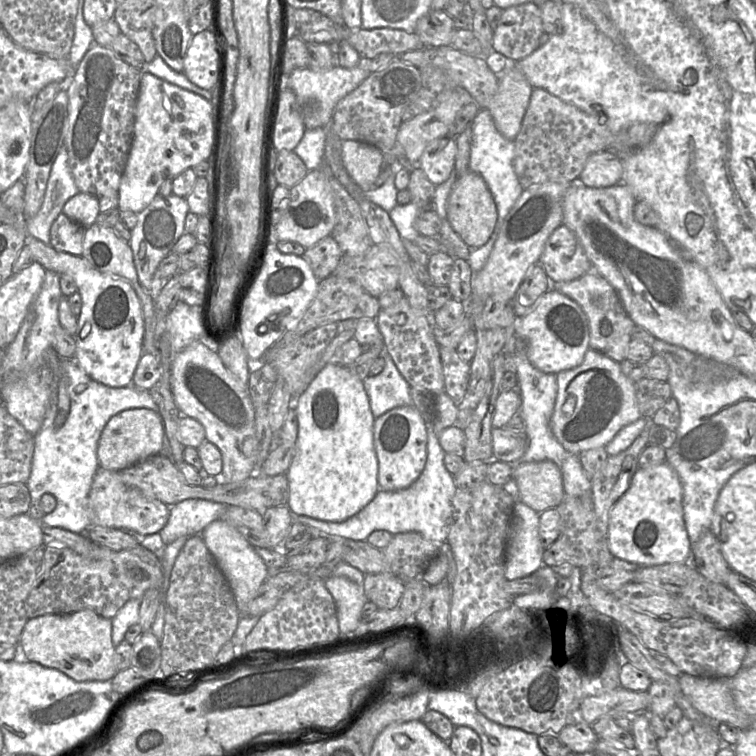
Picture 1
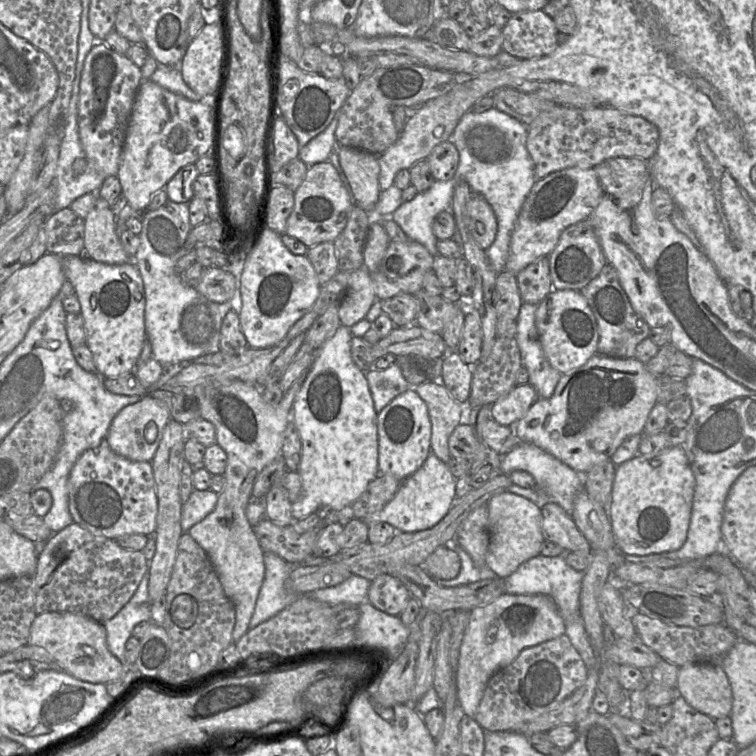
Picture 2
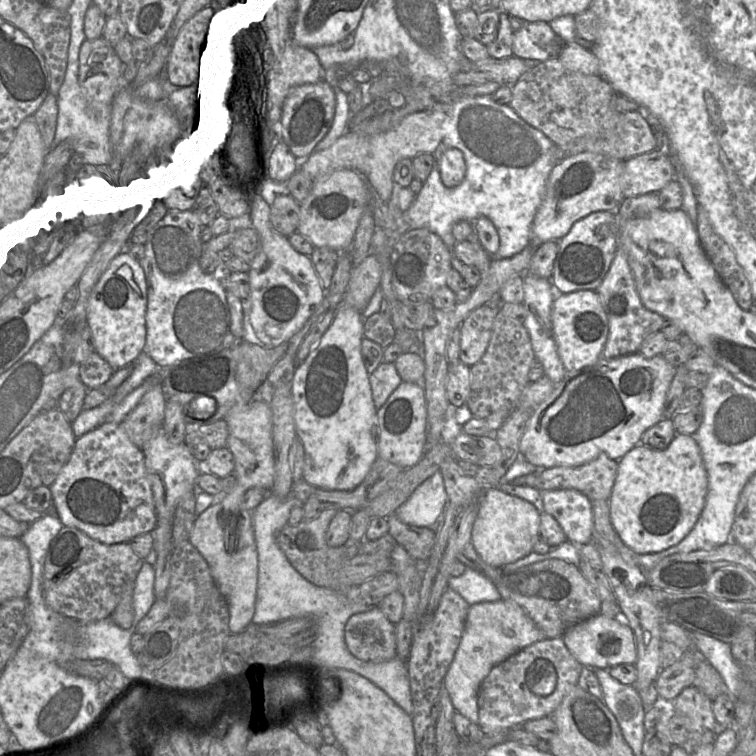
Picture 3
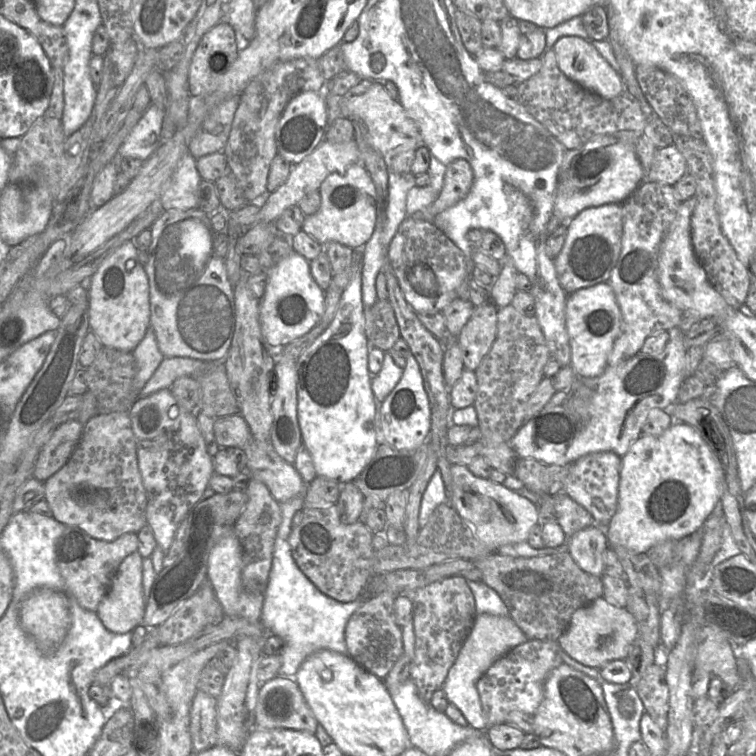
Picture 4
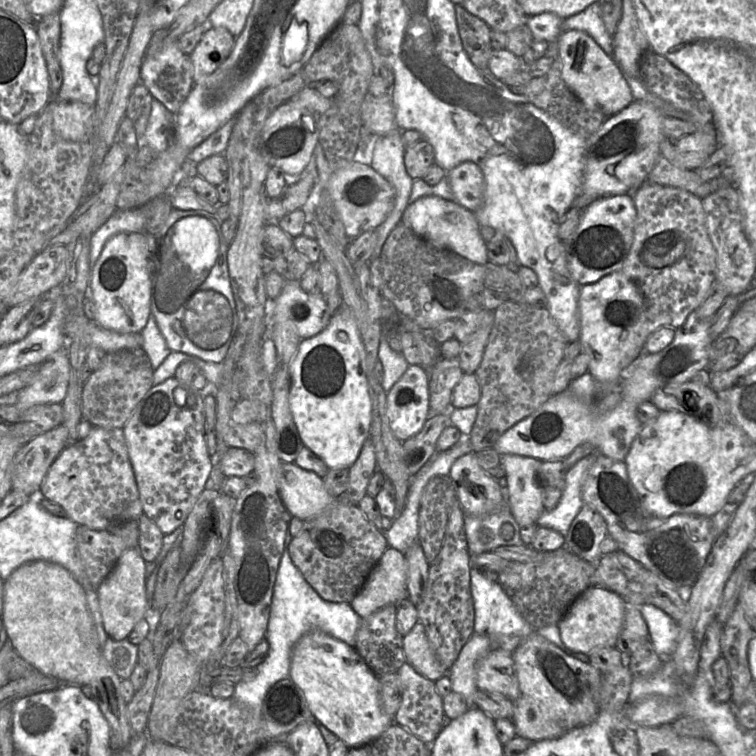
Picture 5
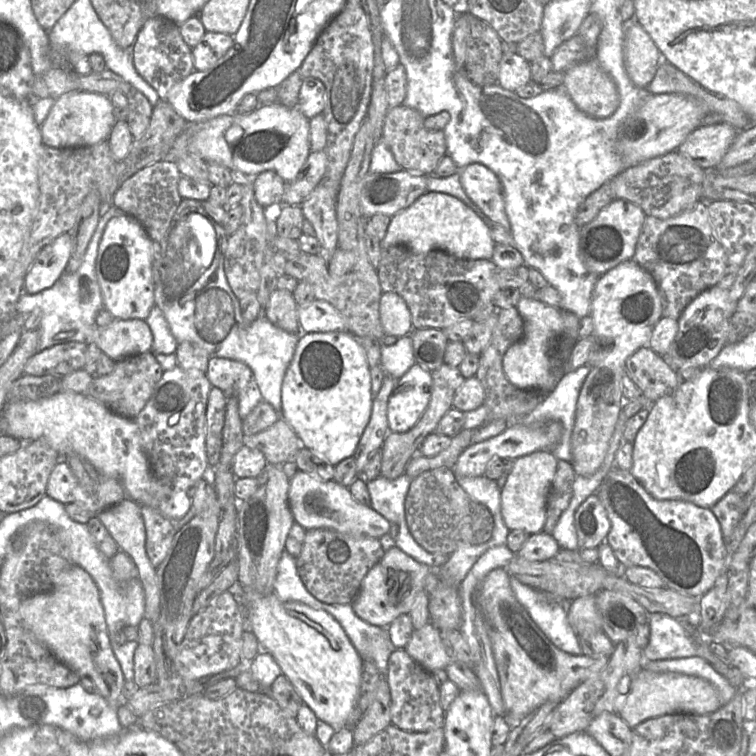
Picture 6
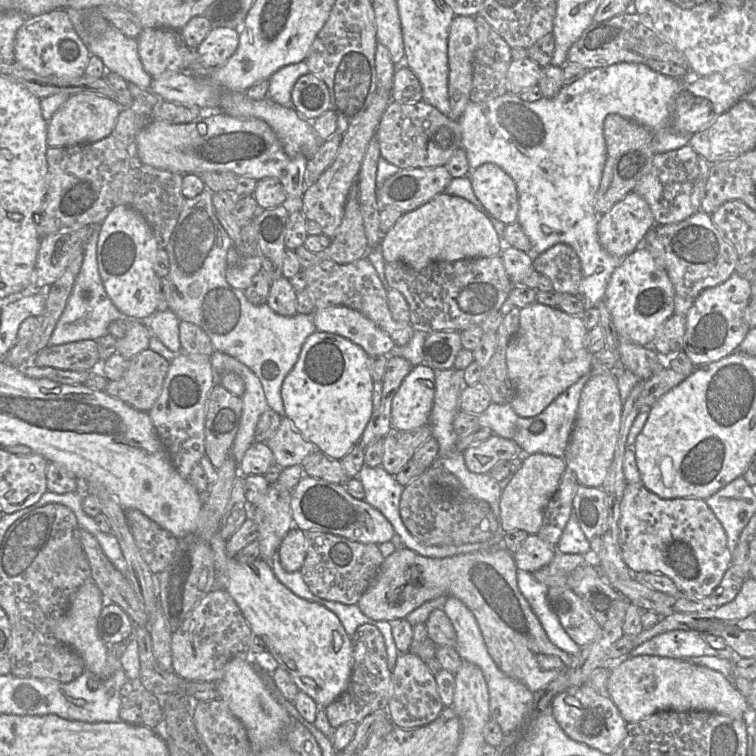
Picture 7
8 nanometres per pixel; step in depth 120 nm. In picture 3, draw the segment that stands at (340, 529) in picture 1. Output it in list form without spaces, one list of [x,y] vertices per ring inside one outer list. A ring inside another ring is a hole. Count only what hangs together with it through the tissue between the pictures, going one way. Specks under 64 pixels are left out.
[[[437,471],[422,482],[394,514],[406,524],[430,527],[437,522],[448,503],[442,474]]]

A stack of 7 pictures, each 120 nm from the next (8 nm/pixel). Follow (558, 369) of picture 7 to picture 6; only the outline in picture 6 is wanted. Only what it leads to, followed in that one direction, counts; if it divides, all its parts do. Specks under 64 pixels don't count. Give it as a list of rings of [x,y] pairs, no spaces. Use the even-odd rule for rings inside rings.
[[[524,296],[516,308],[524,322],[524,334],[504,354],[503,372],[507,379],[520,389],[552,391],[561,378],[558,377],[558,369],[553,368],[553,350],[564,328],[561,313],[539,299]]]

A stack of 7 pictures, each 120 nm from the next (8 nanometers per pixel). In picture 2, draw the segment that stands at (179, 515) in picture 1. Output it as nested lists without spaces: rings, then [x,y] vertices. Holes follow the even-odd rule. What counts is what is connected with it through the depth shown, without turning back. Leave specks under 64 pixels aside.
[[[194,489],[189,499],[182,504],[181,528],[187,533],[192,526],[205,519],[216,507],[219,495],[211,490]]]

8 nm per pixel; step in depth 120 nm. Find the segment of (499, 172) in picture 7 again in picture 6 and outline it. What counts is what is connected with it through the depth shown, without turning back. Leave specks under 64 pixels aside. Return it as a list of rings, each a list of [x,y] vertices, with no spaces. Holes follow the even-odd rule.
[[[479,163],[459,170],[461,185],[471,201],[491,221],[510,230],[503,186],[497,175]]]

